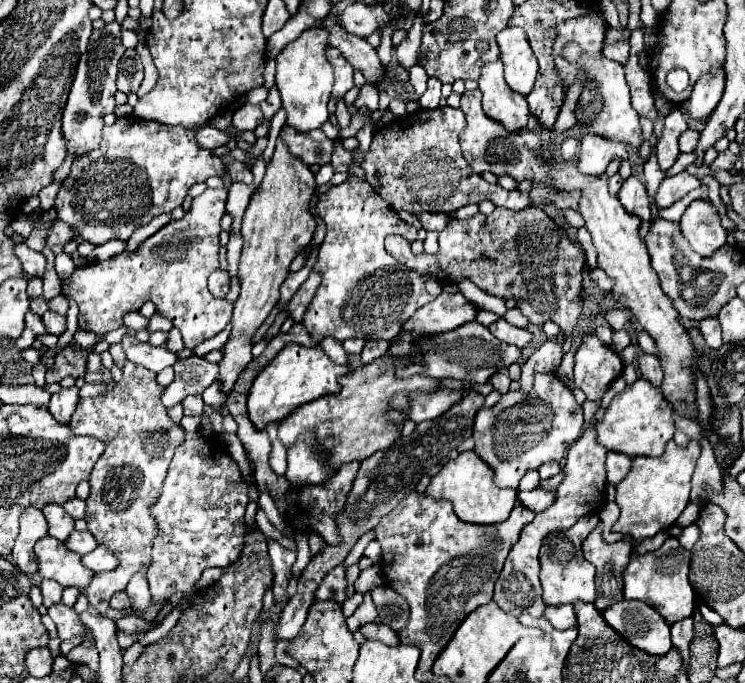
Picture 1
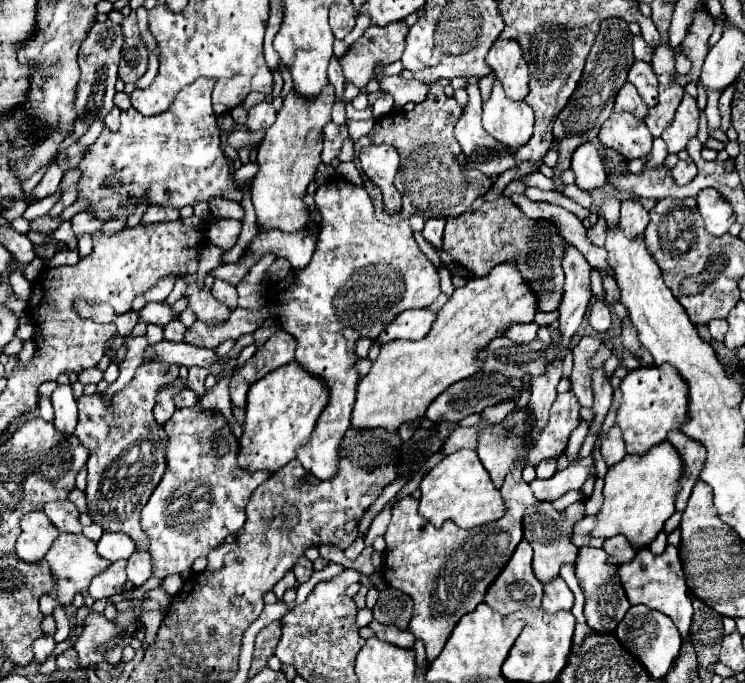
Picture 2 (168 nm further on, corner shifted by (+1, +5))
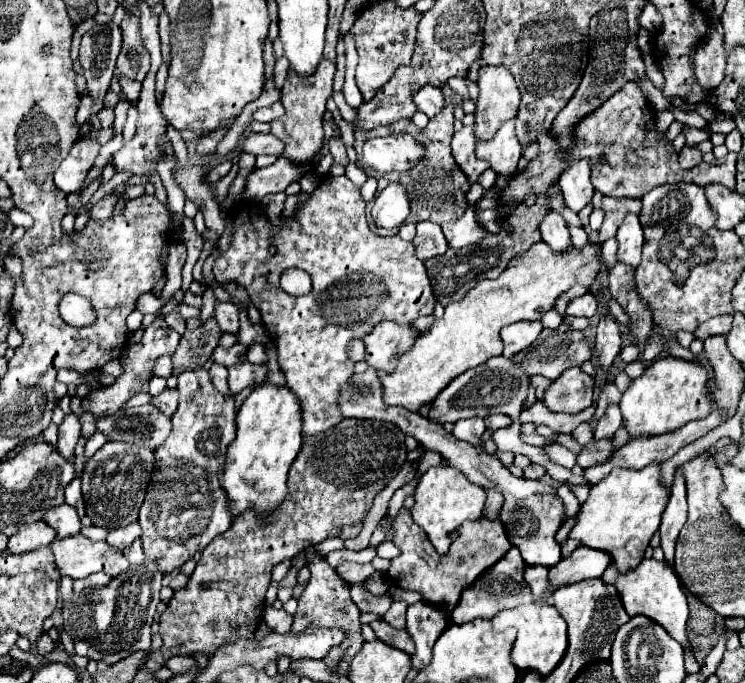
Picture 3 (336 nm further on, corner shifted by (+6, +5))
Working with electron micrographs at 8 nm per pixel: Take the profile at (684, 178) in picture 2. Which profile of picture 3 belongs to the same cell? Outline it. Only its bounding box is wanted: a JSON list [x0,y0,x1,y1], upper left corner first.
[680,145,702,169]

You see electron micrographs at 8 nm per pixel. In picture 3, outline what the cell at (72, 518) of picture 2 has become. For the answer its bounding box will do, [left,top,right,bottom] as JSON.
[44,503,82,539]

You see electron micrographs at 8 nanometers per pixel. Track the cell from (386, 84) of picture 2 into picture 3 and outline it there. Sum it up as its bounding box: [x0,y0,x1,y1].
[414,87,444,117]

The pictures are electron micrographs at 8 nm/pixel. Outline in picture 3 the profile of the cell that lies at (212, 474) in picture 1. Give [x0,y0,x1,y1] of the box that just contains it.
[138,369,236,573]

